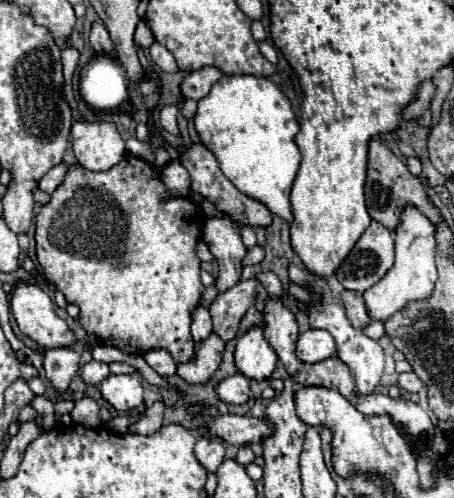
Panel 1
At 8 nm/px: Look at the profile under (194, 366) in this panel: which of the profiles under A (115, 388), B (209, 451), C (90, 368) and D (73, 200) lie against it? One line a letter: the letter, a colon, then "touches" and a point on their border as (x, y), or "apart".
A: apart
B: apart
C: apart
D: touches (191, 357)

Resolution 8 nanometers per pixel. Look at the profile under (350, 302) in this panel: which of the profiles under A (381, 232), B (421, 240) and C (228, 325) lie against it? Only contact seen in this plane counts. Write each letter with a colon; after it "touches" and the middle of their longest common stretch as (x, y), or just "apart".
A: touches (354, 291)
B: touches (365, 307)
C: apart

